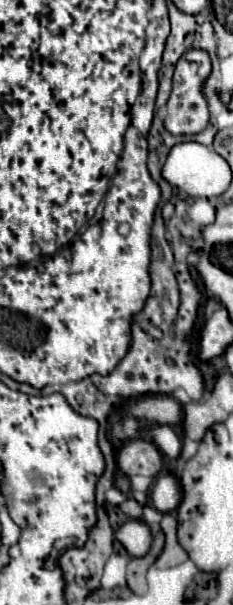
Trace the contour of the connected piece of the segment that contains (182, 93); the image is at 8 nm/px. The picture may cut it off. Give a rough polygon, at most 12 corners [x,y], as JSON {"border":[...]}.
{"border":[[188,51],[178,63],[164,119],[172,135],[210,121],[202,93],[210,57]]}

